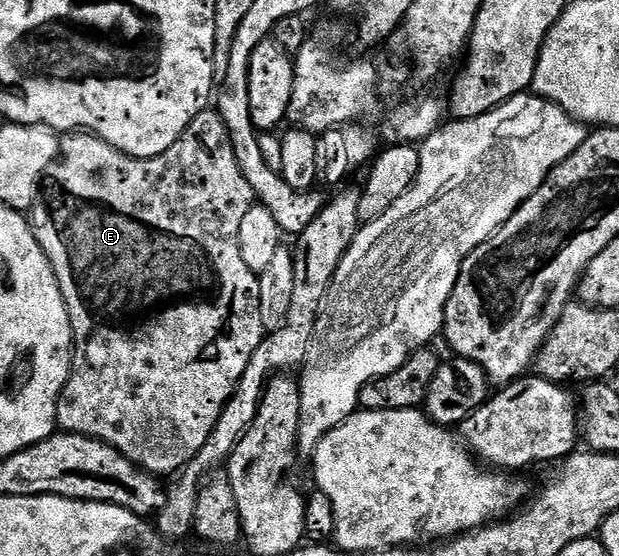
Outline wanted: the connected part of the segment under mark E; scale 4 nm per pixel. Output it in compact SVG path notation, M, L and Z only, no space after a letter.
M216 109L200 110L191 124L187 124L183 136L179 136L179 140L175 140L167 152L154 158L132 158L130 154L116 150L88 132L69 132L61 138L57 158L45 170L41 192L28 211L27 221L39 248L43 248L55 272L69 313L69 323L73 326L73 368L57 401L57 424L64 433L82 434L106 442L127 456L127 460L154 476L176 475L184 471L191 459L201 451L203 444L207 444L251 356L261 347L261 340L267 334L260 315L258 275L243 264L243 252L239 252L239 224L243 224L243 216L247 216L254 205L253 189L239 168L227 124L223 124L223 116Z

